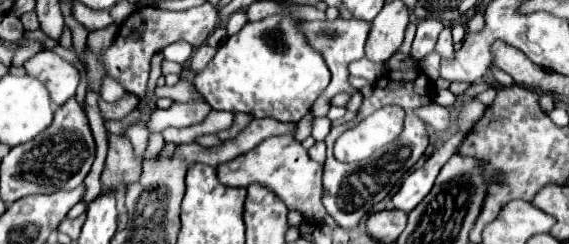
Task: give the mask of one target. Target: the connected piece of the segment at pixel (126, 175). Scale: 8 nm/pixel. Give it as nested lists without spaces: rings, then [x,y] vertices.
[[[109,136],[109,152],[101,174],[103,190],[113,190],[117,184],[135,182],[141,172],[141,162],[133,156],[133,146],[125,136]]]

